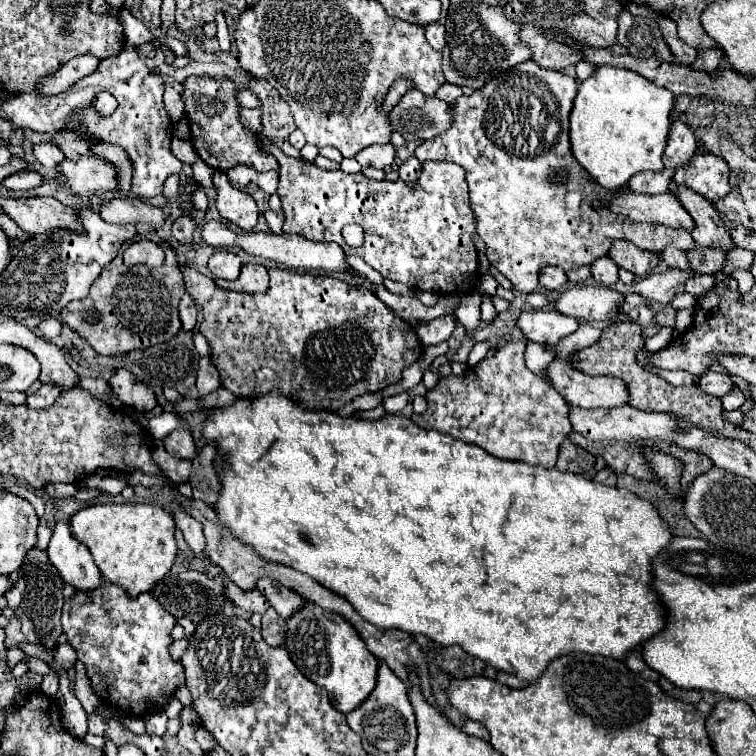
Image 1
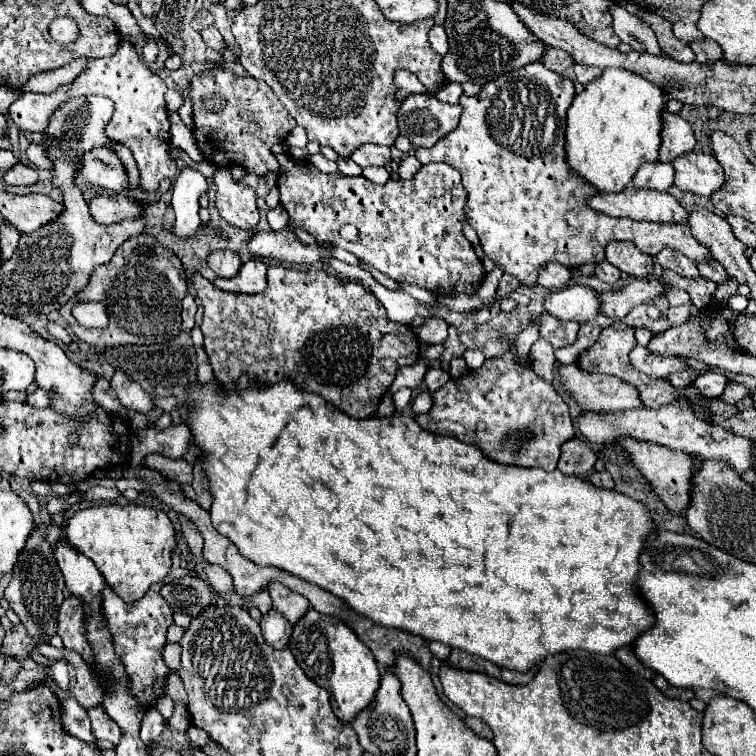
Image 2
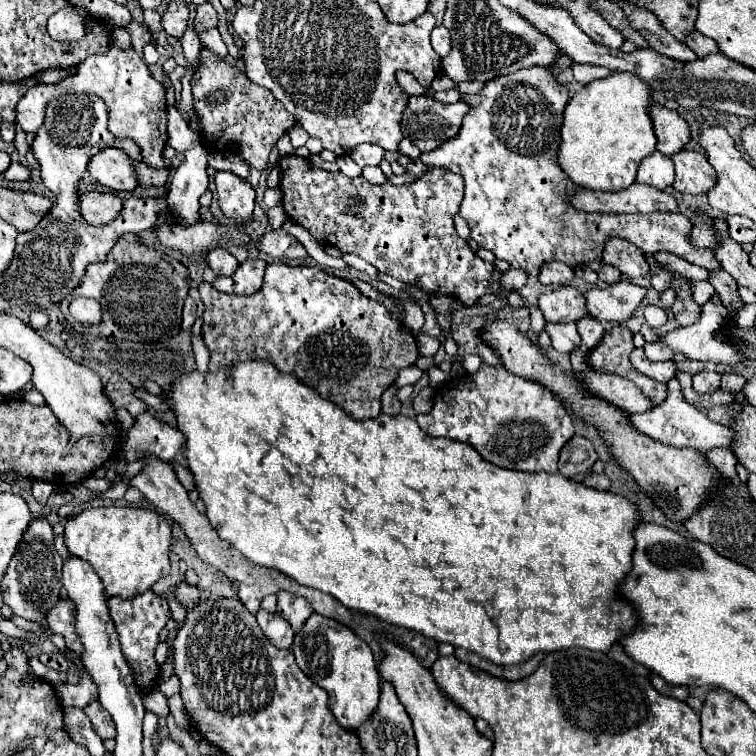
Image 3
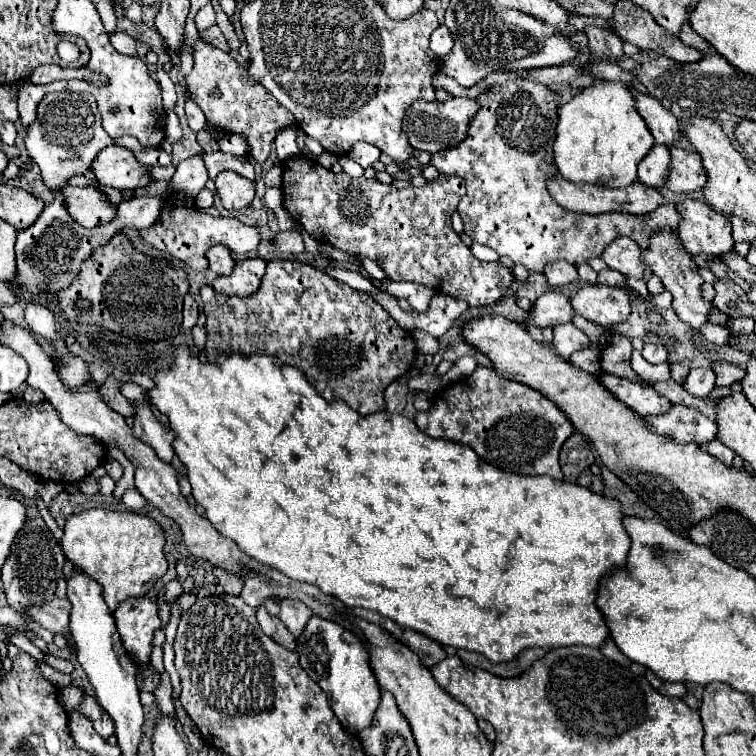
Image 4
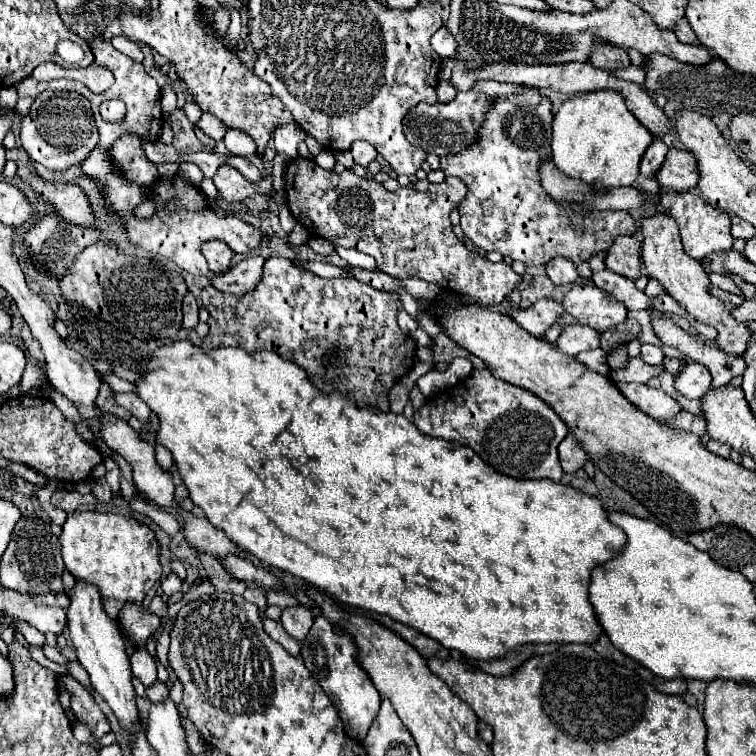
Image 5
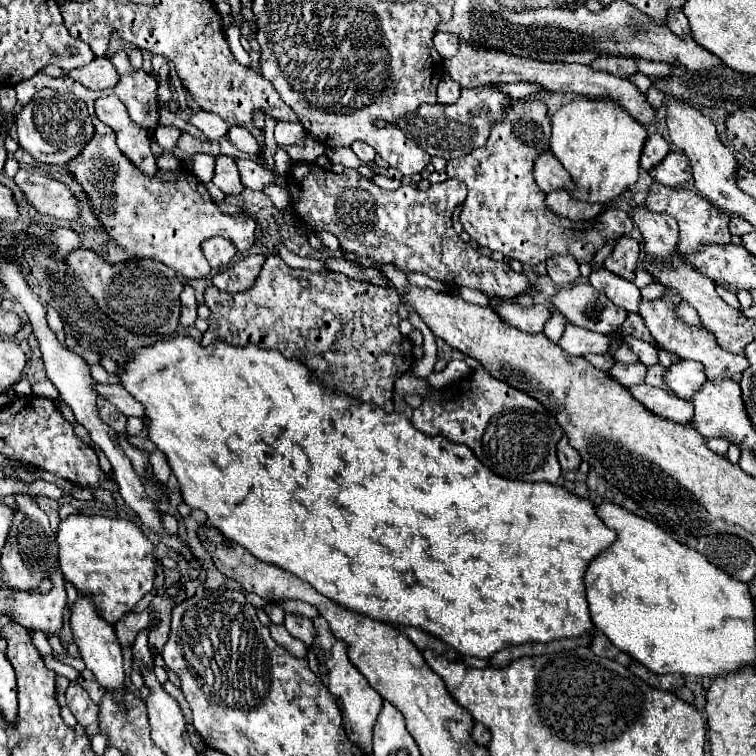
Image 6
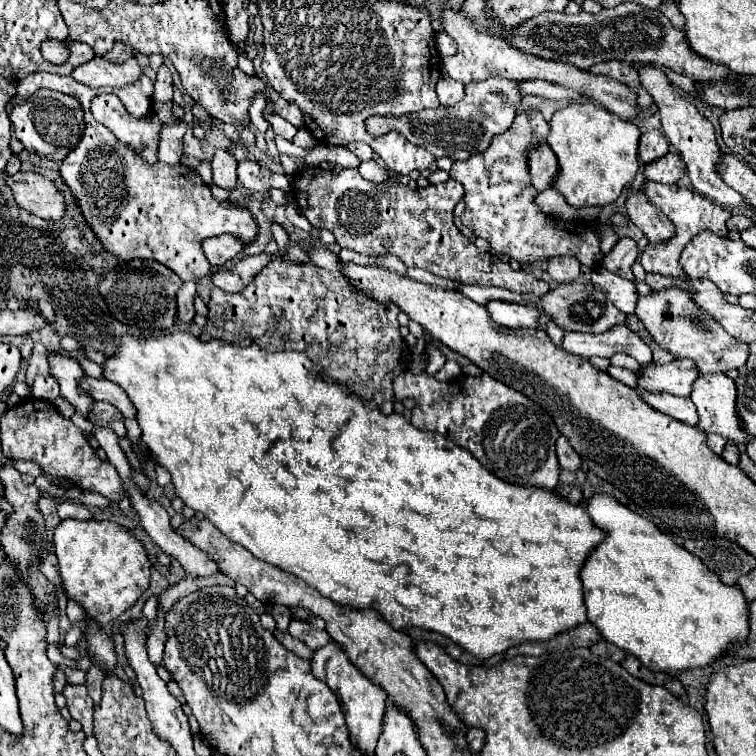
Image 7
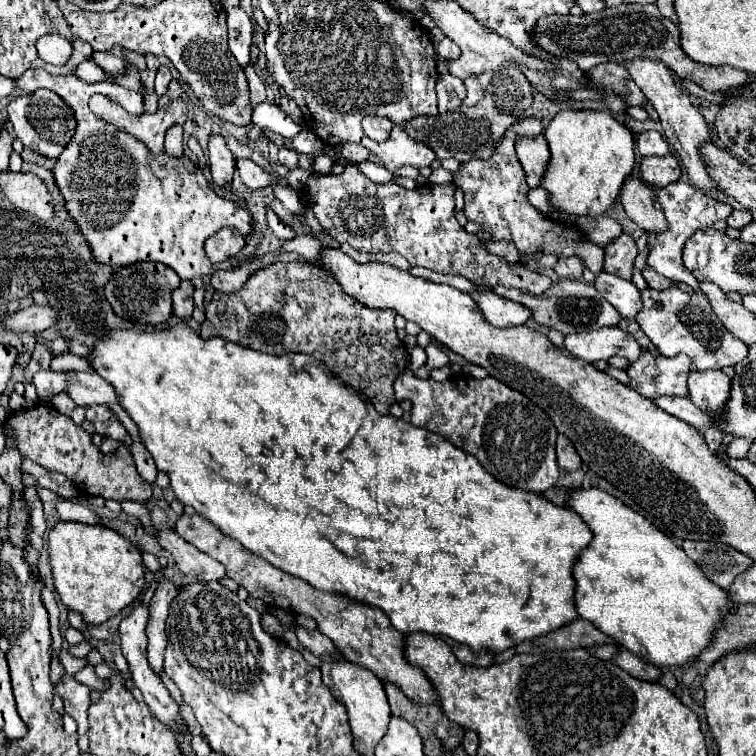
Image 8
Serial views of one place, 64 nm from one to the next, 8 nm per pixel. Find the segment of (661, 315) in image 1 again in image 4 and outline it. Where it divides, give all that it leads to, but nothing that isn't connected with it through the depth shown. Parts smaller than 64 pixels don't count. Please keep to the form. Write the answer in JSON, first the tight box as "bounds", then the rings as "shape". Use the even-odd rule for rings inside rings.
{"bounds":[644,232,710,328],"shape":[[[658,232],[656,236],[652,236],[650,242],[652,242],[650,244],[652,252],[644,254],[646,264],[650,266],[652,274],[656,274],[662,280],[664,288],[674,296],[672,308],[678,314],[678,318],[682,322],[686,322],[688,326],[692,326],[692,328],[700,328],[706,322],[706,316],[710,312],[710,302],[702,300],[702,296],[700,296],[702,278],[694,272],[696,264],[688,258],[688,254],[684,252],[684,248],[680,248],[682,244],[680,244],[680,240],[672,232]]]}

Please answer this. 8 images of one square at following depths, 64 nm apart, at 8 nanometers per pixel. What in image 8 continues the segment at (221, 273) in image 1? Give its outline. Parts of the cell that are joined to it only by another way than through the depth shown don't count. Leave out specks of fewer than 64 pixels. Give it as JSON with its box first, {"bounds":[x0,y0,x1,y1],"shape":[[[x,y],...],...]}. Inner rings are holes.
{"bounds":[204,228,246,264],"shape":[[[224,228],[222,232],[216,232],[214,236],[210,236],[204,244],[206,248],[206,256],[210,258],[212,264],[220,264],[232,256],[236,256],[242,248],[244,248],[246,240],[242,238],[242,234],[234,228]]]}

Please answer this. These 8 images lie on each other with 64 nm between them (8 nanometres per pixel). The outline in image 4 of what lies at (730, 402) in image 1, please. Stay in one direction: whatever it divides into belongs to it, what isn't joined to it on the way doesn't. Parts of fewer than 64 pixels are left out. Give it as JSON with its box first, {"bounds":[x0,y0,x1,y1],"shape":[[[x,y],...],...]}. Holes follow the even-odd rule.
{"bounds":[714,362,744,388],"shape":[[[716,362],[714,372],[716,372],[718,388],[730,388],[734,382],[742,382],[744,378],[744,370],[738,364],[730,364],[730,362]]]}

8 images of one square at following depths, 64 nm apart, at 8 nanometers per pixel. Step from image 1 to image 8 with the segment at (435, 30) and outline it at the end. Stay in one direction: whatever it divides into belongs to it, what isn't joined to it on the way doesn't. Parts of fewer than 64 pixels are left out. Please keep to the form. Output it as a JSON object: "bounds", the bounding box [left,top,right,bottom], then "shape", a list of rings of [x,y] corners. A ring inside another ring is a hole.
{"bounds":[436,38,460,58],"shape":[[[444,38],[440,42],[436,42],[436,54],[440,54],[442,58],[458,58],[460,56],[460,48],[454,40]]]}

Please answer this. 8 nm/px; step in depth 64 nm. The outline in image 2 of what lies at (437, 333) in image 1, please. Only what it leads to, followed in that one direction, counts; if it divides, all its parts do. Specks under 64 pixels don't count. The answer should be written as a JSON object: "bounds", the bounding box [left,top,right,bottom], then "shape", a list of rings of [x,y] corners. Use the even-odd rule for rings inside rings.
{"bounds":[414,318,448,344],"shape":[[[428,318],[422,326],[414,328],[418,338],[426,344],[442,344],[448,338],[448,322],[442,318]]]}

